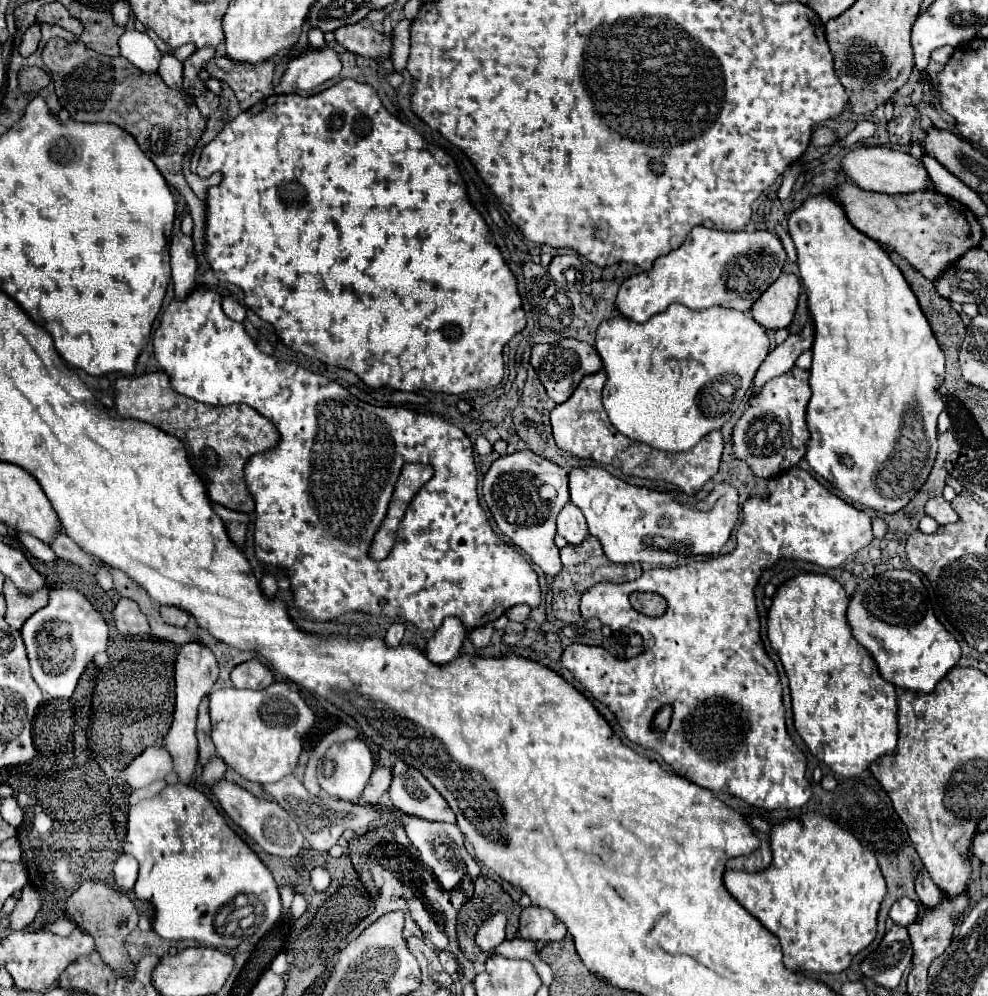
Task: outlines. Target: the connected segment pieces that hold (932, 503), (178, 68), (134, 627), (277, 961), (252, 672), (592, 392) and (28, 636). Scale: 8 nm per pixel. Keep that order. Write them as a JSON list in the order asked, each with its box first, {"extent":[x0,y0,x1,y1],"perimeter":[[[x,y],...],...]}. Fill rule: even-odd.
[{"extent":[925,496,957,524],"perimeter":[[[937,496],[937,498],[931,498],[925,506],[925,514],[931,516],[937,524],[949,524],[949,522],[955,522],[957,520],[957,514],[955,510],[951,508],[951,504],[943,498],[943,496]]]},{"extent":[158,56,185,94],"perimeter":[[[163,56],[158,68],[158,74],[169,88],[181,90],[185,94],[183,88],[183,65],[177,58]]]},{"extent":[115,598,149,634],"perimeter":[[[121,598],[115,606],[115,626],[119,632],[127,634],[147,634],[149,632],[149,620],[147,616],[141,612],[139,604],[135,604],[135,600],[131,598]]]},{"extent":[270,952,289,975],"perimeter":[[[284,952],[279,953],[271,962],[270,969],[278,975],[284,975],[289,971],[289,963]]]},{"extent":[231,660,273,690],"perimeter":[[[247,660],[231,670],[231,682],[235,688],[263,690],[273,684],[273,680],[273,672],[259,660]]]},{"extent":[551,370,723,494],"perimeter":[[[603,370],[585,376],[581,384],[575,388],[573,396],[563,402],[561,406],[551,412],[551,426],[553,426],[553,436],[559,448],[579,456],[579,458],[593,458],[595,462],[601,464],[611,464],[625,474],[639,476],[639,478],[649,478],[649,480],[665,480],[675,486],[679,486],[685,494],[695,494],[701,490],[701,486],[713,478],[719,470],[721,462],[721,452],[723,452],[723,436],[721,432],[709,432],[691,452],[663,452],[657,448],[651,448],[647,444],[639,444],[635,440],[627,440],[621,432],[615,430],[615,426],[609,422],[607,412],[601,404],[601,390],[605,384],[607,376]]]},{"extent":[21,590,109,696],"perimeter":[[[51,590],[49,594],[49,604],[45,608],[41,608],[39,612],[35,612],[33,616],[27,618],[27,622],[23,624],[21,628],[21,634],[23,634],[23,642],[27,646],[27,656],[29,656],[29,662],[31,662],[31,674],[33,674],[33,680],[39,684],[39,688],[47,694],[47,696],[59,696],[59,684],[65,684],[65,676],[73,676],[75,670],[85,670],[85,666],[93,660],[93,656],[97,652],[105,652],[107,648],[107,640],[109,640],[109,628],[107,628],[107,622],[105,618],[101,616],[101,612],[83,596],[79,594],[77,590]],[[65,646],[75,646],[73,648],[73,660],[69,660],[69,656],[55,656],[59,654],[59,650],[63,652]]]}]

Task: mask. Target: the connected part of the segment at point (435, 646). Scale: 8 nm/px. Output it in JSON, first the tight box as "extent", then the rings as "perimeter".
{"extent":[425,618,467,664],"perimeter":[[[445,618],[441,628],[435,632],[433,638],[429,638],[425,654],[435,664],[447,664],[453,662],[453,658],[459,656],[461,644],[467,638],[467,632],[463,624],[455,618]]]}

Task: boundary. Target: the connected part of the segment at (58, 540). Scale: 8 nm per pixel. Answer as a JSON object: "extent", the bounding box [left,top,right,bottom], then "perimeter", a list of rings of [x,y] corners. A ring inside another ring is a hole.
{"extent":[51,532,99,574],"perimeter":[[[59,532],[59,536],[55,536],[55,540],[51,542],[51,550],[57,554],[57,558],[63,558],[63,560],[69,560],[77,566],[81,566],[83,570],[95,574],[99,570],[99,564],[93,562],[67,534]]]}

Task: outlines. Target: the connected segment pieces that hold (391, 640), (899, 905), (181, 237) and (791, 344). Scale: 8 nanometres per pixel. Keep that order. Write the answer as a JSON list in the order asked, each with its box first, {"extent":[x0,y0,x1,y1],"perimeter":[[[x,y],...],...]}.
[{"extent":[385,622,405,648],"perimeter":[[[399,622],[391,624],[389,630],[387,630],[387,634],[385,634],[385,644],[387,644],[389,648],[399,646],[399,644],[401,644],[401,638],[403,638],[403,632],[405,632],[405,626],[403,626],[403,624],[399,624]]]},{"extent":[889,898,919,926],"perimeter":[[[911,898],[897,900],[889,910],[889,918],[893,920],[893,924],[899,924],[899,926],[913,924],[917,920],[917,916],[919,916],[919,906]]]},{"extent":[171,232,197,300],"perimeter":[[[179,232],[171,240],[171,274],[175,300],[185,300],[185,296],[189,296],[189,292],[195,288],[195,272],[197,258],[193,250],[193,240],[191,236]]]},{"extent":[751,322,813,396],"perimeter":[[[811,322],[803,328],[801,334],[791,334],[781,346],[775,346],[769,356],[765,358],[765,362],[759,366],[755,380],[753,380],[753,388],[751,388],[751,396],[755,396],[759,392],[759,388],[763,388],[763,384],[779,374],[789,372],[795,366],[795,360],[799,358],[801,352],[809,350],[813,344],[813,326]]]}]

